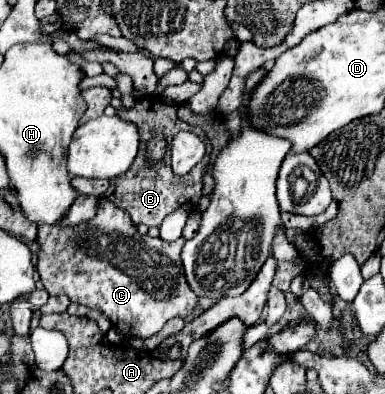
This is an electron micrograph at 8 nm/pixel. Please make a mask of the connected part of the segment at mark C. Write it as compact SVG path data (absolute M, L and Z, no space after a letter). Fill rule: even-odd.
M100 199L96 217L92 221L86 221L84 225L76 225L72 229L60 229L60 223L38 225L36 241L40 243L38 273L48 294L66 295L74 303L104 313L114 325L114 329L120 331L122 335L152 337L166 325L168 319L188 317L198 303L196 293L190 289L186 281L180 259L180 249L186 243L186 239L180 237L178 241L168 243L162 241L160 237L152 239L150 235L140 235L132 221L128 219L128 213L124 213L106 199Z

